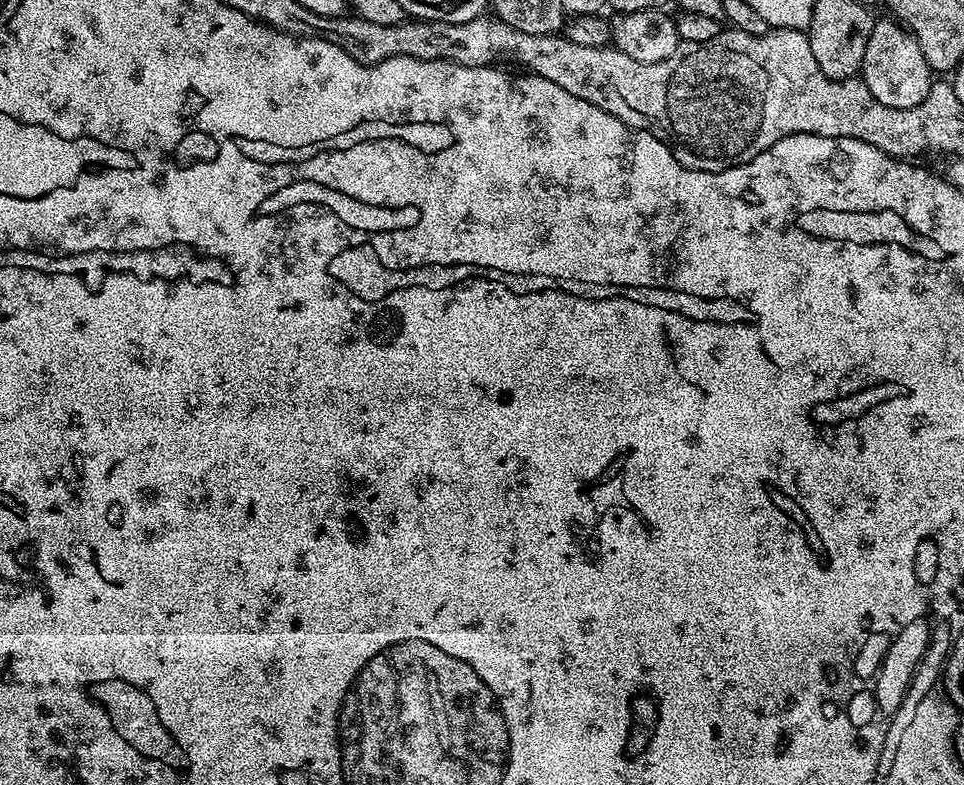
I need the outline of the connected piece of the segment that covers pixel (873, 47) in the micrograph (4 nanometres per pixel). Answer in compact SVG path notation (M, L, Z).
M877 19L870 30L870 42L866 42L866 54L860 67L864 85L882 102L882 106L891 108L913 108L922 103L932 89L934 73L928 67L918 46L916 37L895 19Z

